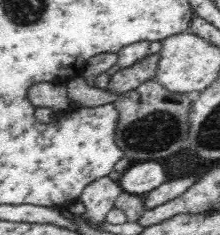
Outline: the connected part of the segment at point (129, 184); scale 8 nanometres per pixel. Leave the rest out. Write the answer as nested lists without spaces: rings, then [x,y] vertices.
[[[157,161],[133,162],[122,173],[119,185],[122,191],[128,194],[145,196],[167,182],[165,168]]]

